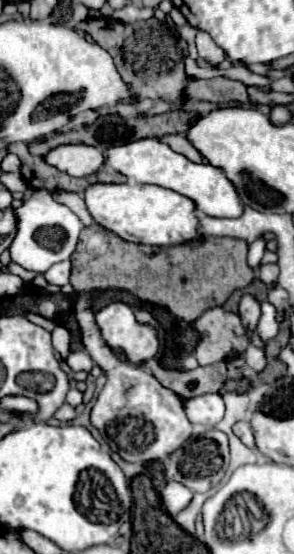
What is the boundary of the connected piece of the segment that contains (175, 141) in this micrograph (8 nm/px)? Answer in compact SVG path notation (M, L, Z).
M168 135L168 137L164 137L164 141L166 141L176 153L182 153L182 155L188 157L190 161L194 161L194 163L204 163L202 155L186 141L184 135Z

